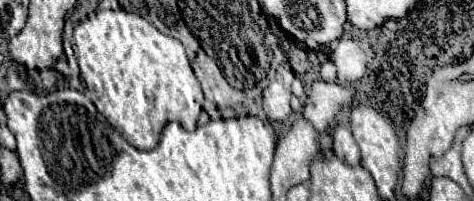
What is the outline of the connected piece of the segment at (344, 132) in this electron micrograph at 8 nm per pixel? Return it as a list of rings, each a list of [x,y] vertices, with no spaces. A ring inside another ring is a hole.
[[[339,125],[333,131],[333,139],[335,139],[335,145],[333,145],[335,155],[341,161],[347,161],[351,167],[357,167],[359,161],[361,161],[361,155],[359,155],[359,147],[357,147],[357,143],[353,139],[351,129],[345,127],[345,125]]]

